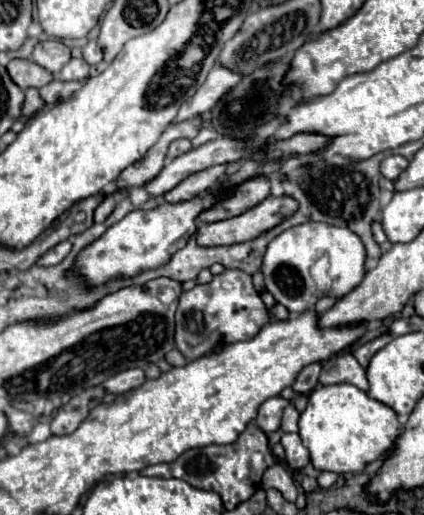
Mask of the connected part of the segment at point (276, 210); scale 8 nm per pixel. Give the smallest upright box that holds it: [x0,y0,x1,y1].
[196,195,298,247]

